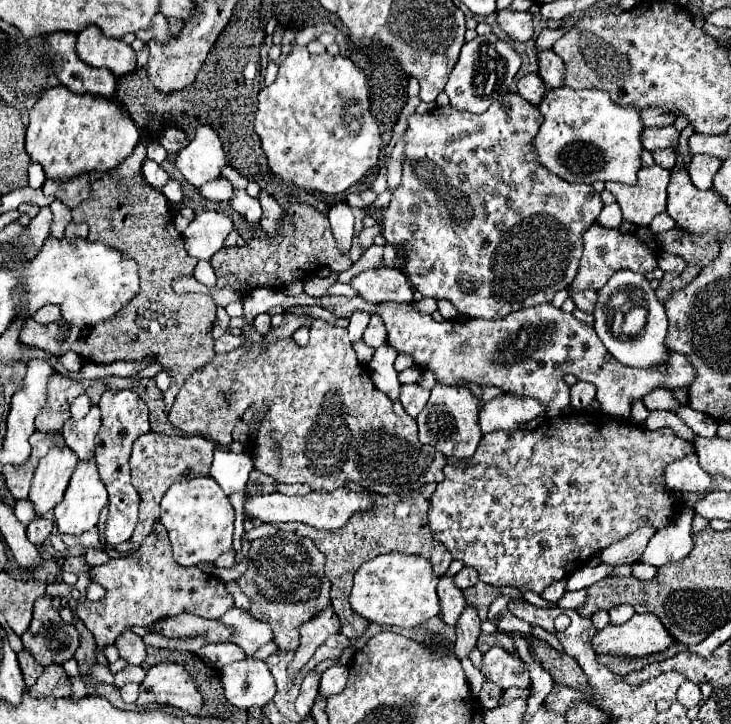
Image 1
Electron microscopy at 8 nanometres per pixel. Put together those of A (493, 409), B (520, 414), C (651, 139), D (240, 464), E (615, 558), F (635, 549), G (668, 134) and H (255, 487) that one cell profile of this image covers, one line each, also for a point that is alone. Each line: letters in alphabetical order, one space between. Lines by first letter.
A B
C G
D
E F
H

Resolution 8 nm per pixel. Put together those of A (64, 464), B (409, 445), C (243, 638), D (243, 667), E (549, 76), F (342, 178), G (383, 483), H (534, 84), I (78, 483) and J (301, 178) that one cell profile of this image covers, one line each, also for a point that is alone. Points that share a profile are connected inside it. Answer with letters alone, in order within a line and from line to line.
A
B G
C
D
E
F J
H
I

